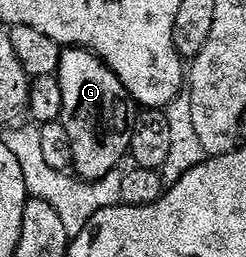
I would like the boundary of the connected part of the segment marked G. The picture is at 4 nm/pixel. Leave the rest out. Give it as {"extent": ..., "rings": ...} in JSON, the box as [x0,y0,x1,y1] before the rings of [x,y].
{"extent":[57,47,133,181],"rings":[[[67,47],[62,50],[57,78],[61,87],[61,99],[63,100],[63,112],[61,122],[68,132],[71,140],[71,156],[73,169],[84,181],[97,181],[107,172],[120,168],[132,148],[133,102],[127,93],[127,88],[117,79],[117,75],[104,63],[100,57],[96,57],[86,47]]]}

